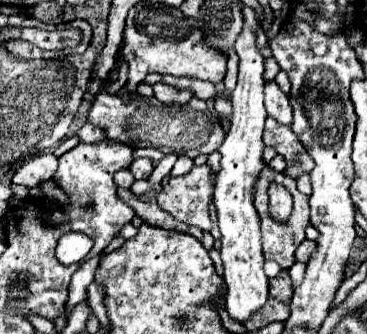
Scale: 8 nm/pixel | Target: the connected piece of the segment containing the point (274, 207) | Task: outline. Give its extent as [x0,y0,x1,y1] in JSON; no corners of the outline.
[269,184,293,222]

